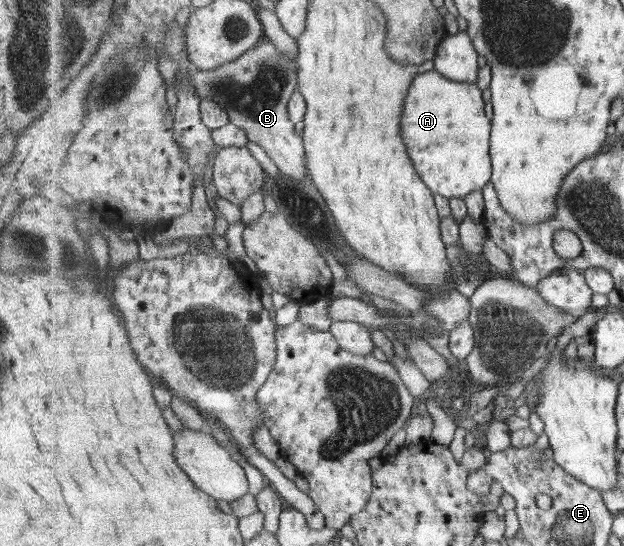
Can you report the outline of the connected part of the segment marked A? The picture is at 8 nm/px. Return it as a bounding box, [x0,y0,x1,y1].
[403,68,492,200]

